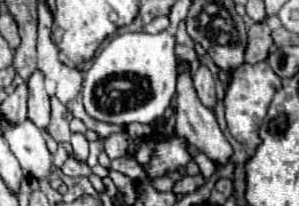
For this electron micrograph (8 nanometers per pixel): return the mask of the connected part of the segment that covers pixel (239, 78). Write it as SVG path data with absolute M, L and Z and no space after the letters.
M258 62L256 66L242 64L230 76L230 84L226 86L226 96L224 96L228 130L250 154L256 150L256 146L260 146L260 136L258 136L260 122L264 120L264 114L268 112L268 106L280 86L282 80L272 72L268 62Z

